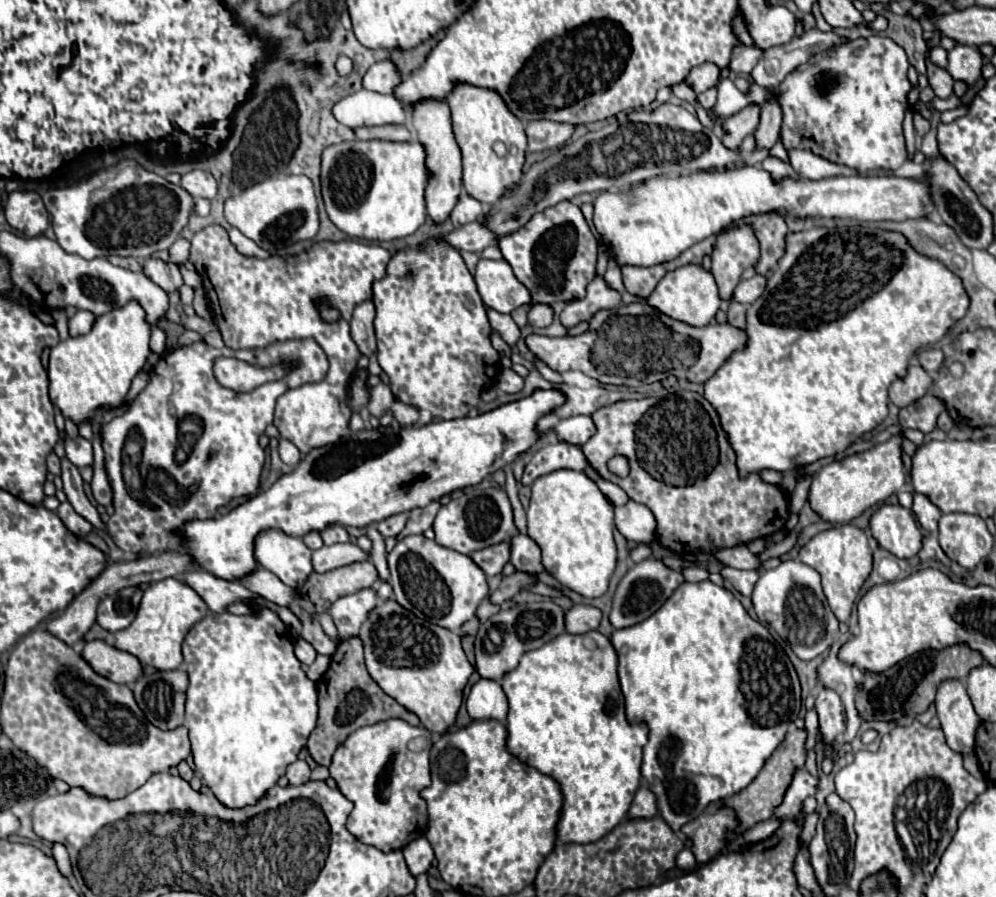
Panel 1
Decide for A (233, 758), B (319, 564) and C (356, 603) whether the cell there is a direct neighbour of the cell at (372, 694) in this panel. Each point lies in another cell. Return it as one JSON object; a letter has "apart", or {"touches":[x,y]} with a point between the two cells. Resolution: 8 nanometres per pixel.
{"A":{"touches":[317,714]},"B":"apart","C":{"touches":[348,638]}}

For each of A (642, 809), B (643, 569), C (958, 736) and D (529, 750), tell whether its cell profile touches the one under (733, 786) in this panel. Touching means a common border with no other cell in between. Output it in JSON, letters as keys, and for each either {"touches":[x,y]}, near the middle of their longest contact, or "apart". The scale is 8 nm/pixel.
{"A":{"touches":[654,796]},"B":{"touches":[650,614]},"C":"apart","D":{"touches":[625,713]}}

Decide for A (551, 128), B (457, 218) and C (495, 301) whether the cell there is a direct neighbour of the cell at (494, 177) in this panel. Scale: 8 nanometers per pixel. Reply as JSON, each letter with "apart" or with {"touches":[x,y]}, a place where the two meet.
{"A":{"touches":[526,138]},"B":{"touches":[474,198]},"C":"apart"}

